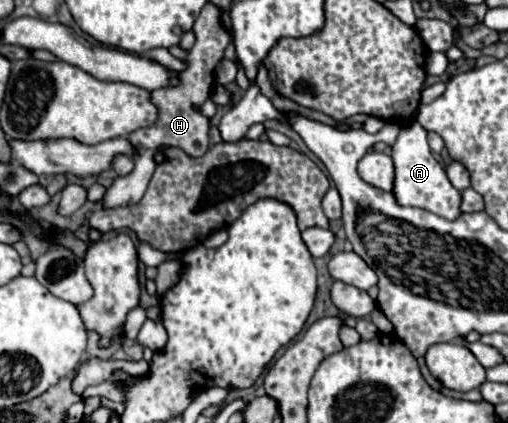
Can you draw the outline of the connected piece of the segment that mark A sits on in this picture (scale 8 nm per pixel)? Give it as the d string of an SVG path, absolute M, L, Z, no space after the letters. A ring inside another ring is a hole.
M414 122L412 126L404 126L400 130L398 140L392 146L392 160L394 160L394 168L396 168L394 196L396 196L398 204L422 208L422 210L434 212L438 216L444 216L448 220L454 220L460 216L460 192L450 184L446 170L432 156L428 142L426 142L426 130L418 122Z

